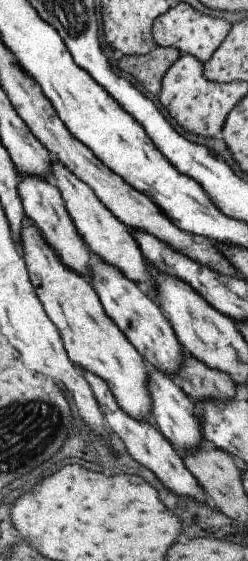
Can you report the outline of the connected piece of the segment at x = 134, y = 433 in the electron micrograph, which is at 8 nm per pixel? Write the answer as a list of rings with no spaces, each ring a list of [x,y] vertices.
[[[81,371],[82,376],[86,379],[86,382],[90,385],[92,394],[95,396],[96,402],[99,404],[99,409],[103,412],[105,424],[108,426],[110,432],[114,432],[118,435],[118,438],[122,440],[126,452],[130,455],[132,460],[135,460],[147,468],[154,474],[160,481],[160,484],[176,494],[176,496],[187,496],[202,502],[204,491],[202,487],[196,482],[193,474],[184,466],[181,456],[173,446],[156,430],[151,422],[142,422],[134,420],[131,416],[128,416],[117,404],[109,391],[106,383],[97,376],[94,376],[88,371]]]

